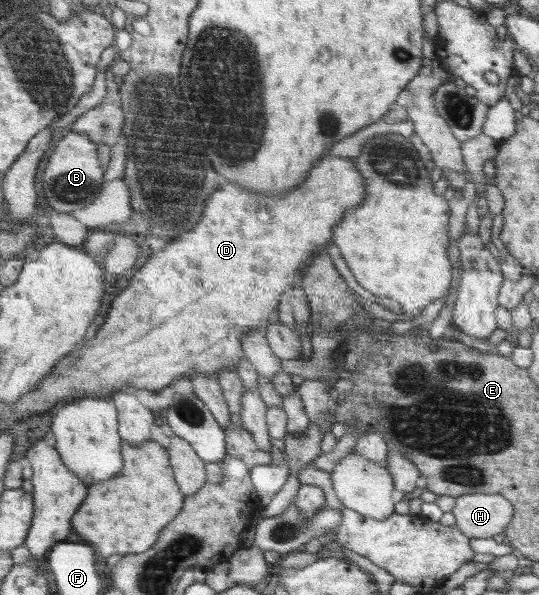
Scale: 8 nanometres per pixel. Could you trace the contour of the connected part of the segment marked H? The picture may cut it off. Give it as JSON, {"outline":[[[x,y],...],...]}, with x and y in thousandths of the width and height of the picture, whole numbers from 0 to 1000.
{"outline":[[[928,830],[855,832],[844,837],[837,861],[844,884],[872,909],[933,896],[955,869],[950,847]]]}

